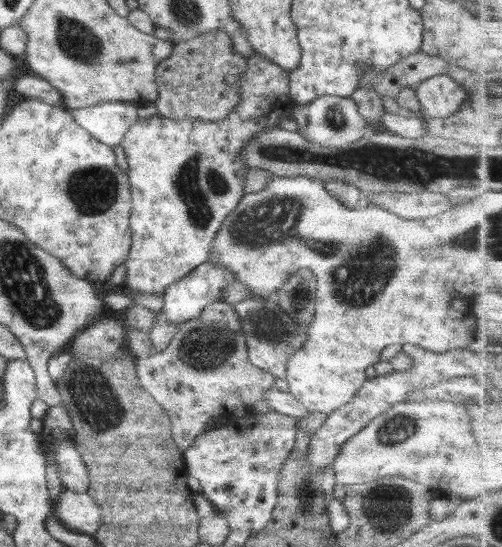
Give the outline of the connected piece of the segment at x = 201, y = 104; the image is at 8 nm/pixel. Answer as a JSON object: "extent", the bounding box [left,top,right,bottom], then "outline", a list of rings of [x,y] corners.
{"extent":[154,32,247,122],"outline":[[[210,32],[186,42],[178,42],[156,67],[158,99],[154,104],[157,115],[172,120],[203,119],[216,122],[234,113],[241,97],[240,77],[247,71],[247,57],[240,56],[232,48],[232,40],[226,32]]]}

